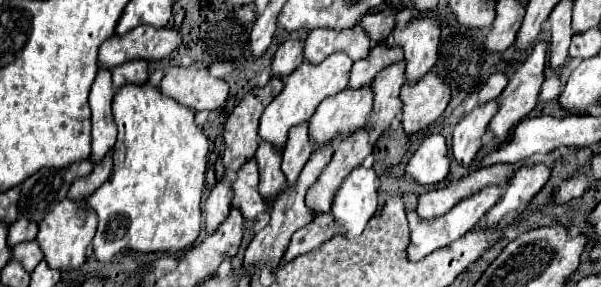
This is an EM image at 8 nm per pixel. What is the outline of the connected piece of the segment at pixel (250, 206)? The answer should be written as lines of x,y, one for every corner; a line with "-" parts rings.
254,159
248,161
238,171
238,179
234,181
232,189
234,189
232,205
242,211
244,219
254,219
258,213
266,211
264,199
258,193
258,165

